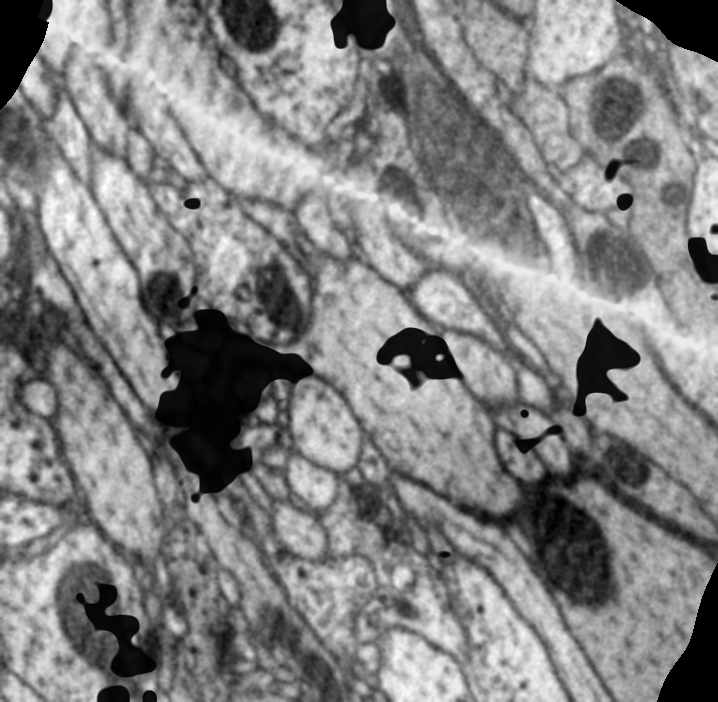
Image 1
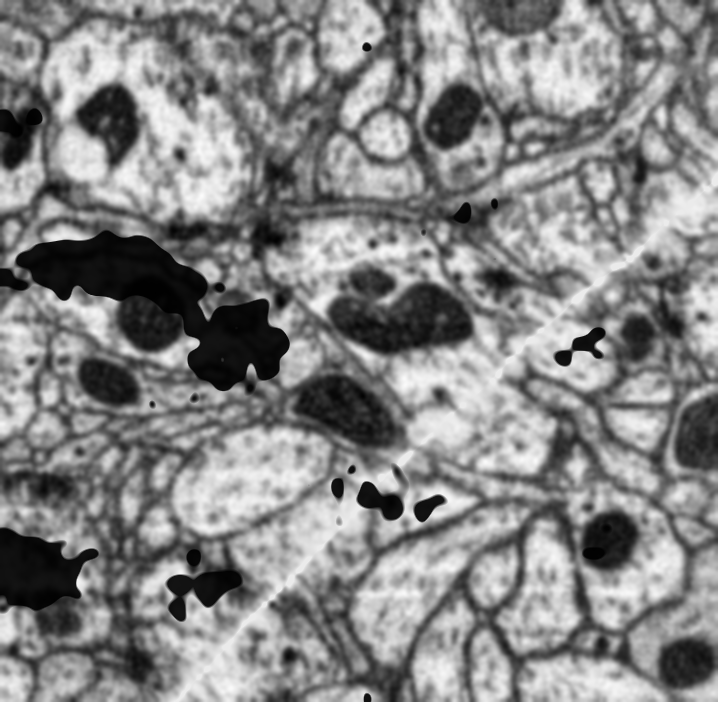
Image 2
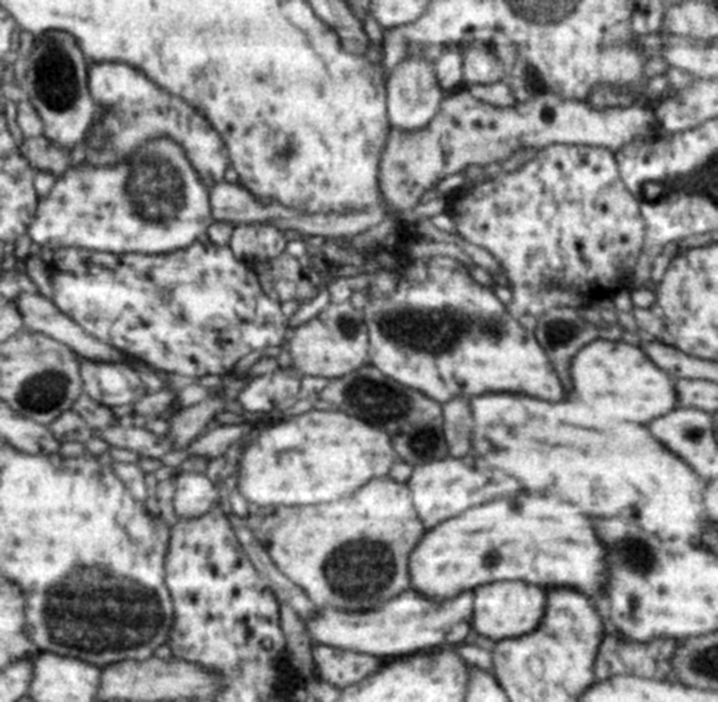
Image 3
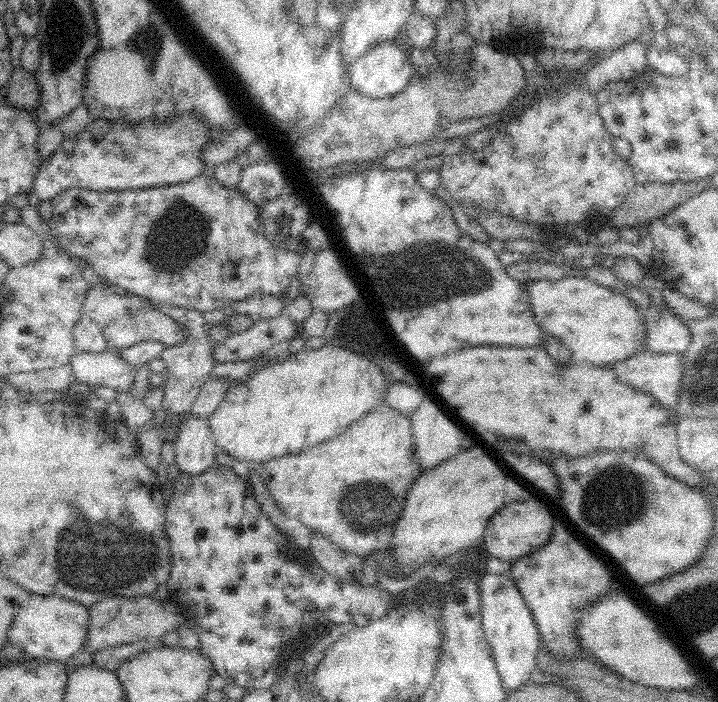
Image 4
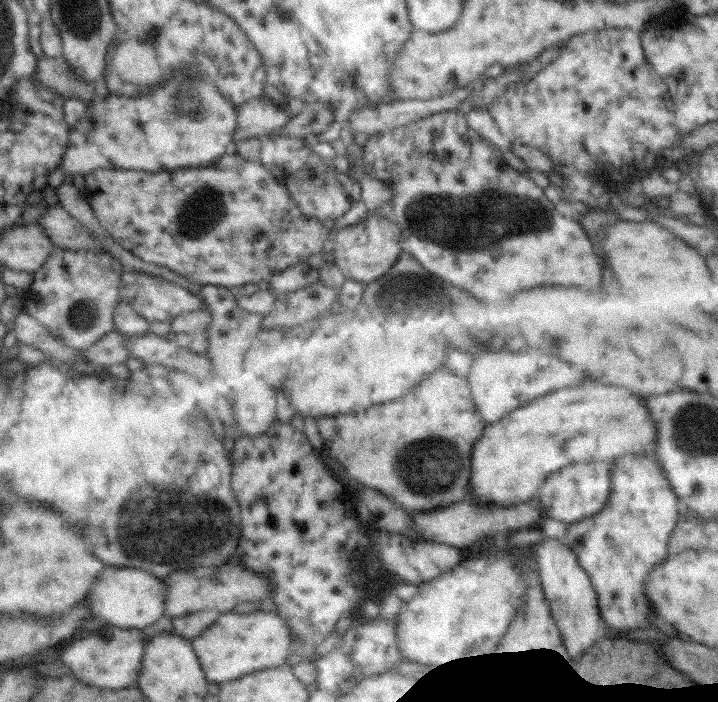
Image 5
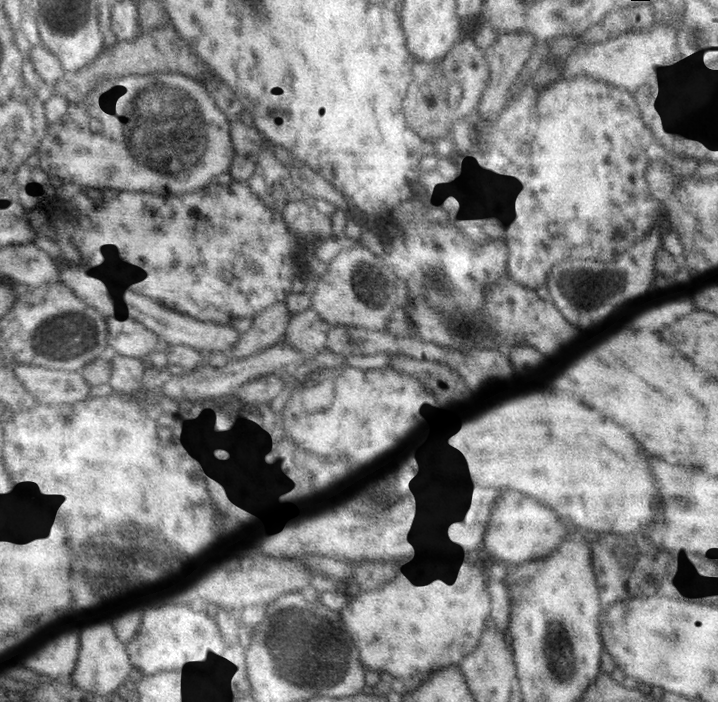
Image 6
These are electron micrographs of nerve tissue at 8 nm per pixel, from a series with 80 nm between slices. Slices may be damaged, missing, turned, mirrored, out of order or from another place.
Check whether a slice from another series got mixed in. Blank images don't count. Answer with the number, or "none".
1

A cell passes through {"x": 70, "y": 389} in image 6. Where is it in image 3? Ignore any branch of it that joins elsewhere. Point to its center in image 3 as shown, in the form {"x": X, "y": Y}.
{"x": 24, "y": 433}

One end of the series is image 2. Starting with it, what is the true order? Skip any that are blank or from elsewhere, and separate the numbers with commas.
2, 4, 5, 3, 6

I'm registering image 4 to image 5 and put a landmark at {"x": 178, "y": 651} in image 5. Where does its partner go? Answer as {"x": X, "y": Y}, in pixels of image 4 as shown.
{"x": 108, "y": 678}

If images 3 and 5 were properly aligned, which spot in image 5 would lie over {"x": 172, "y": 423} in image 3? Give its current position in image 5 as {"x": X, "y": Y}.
{"x": 217, "y": 330}

